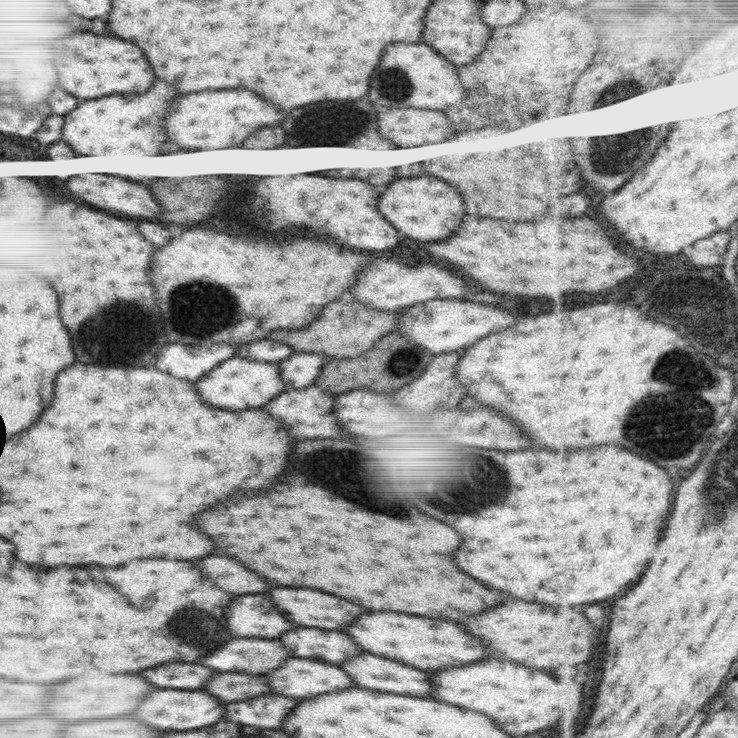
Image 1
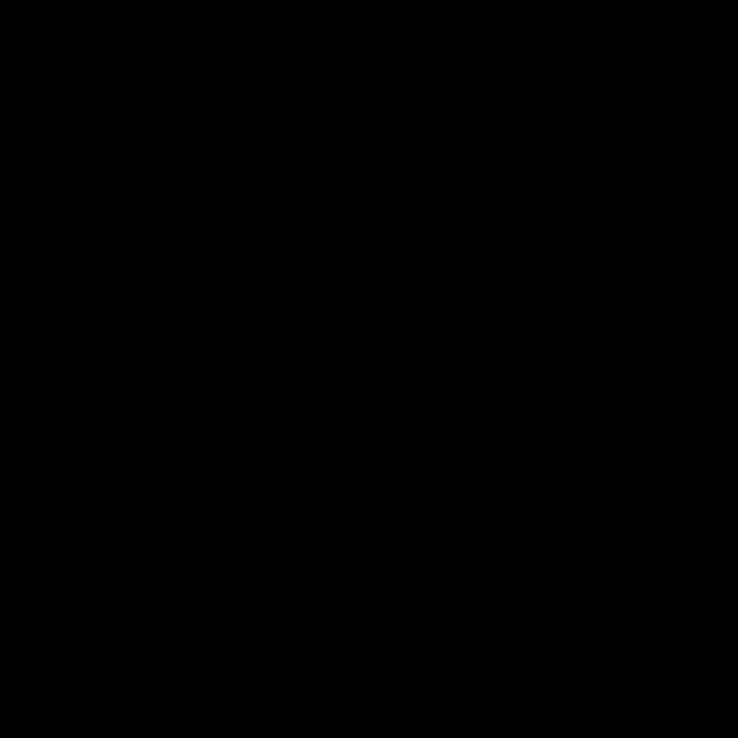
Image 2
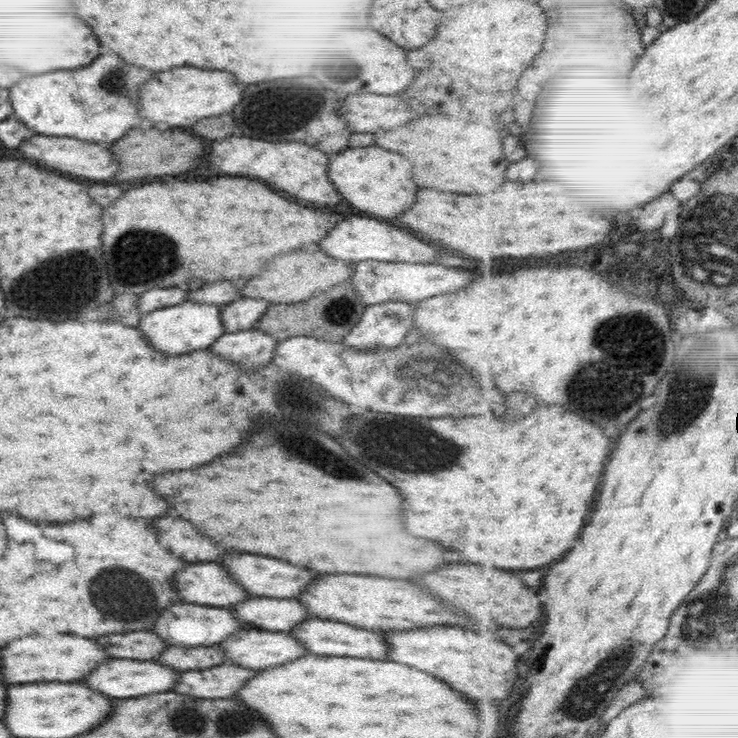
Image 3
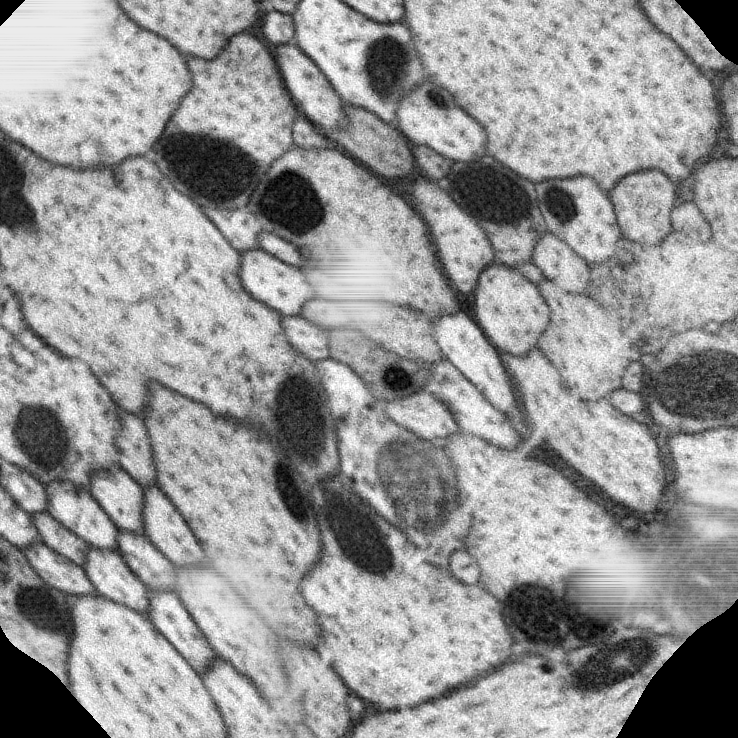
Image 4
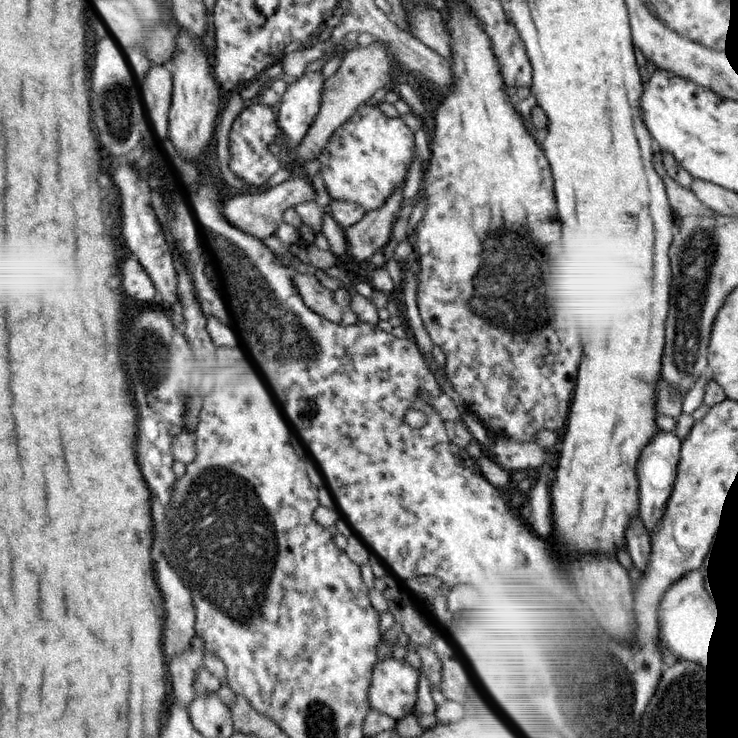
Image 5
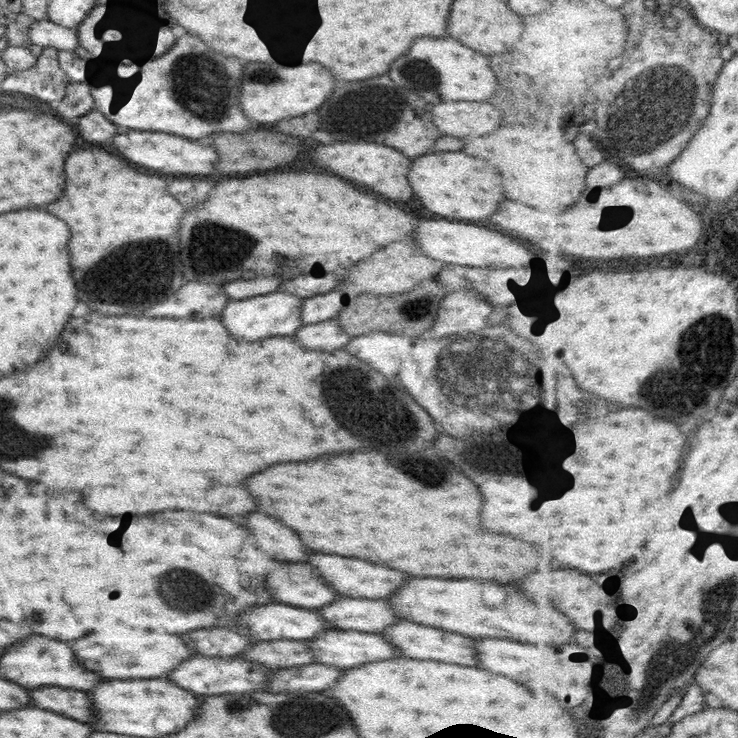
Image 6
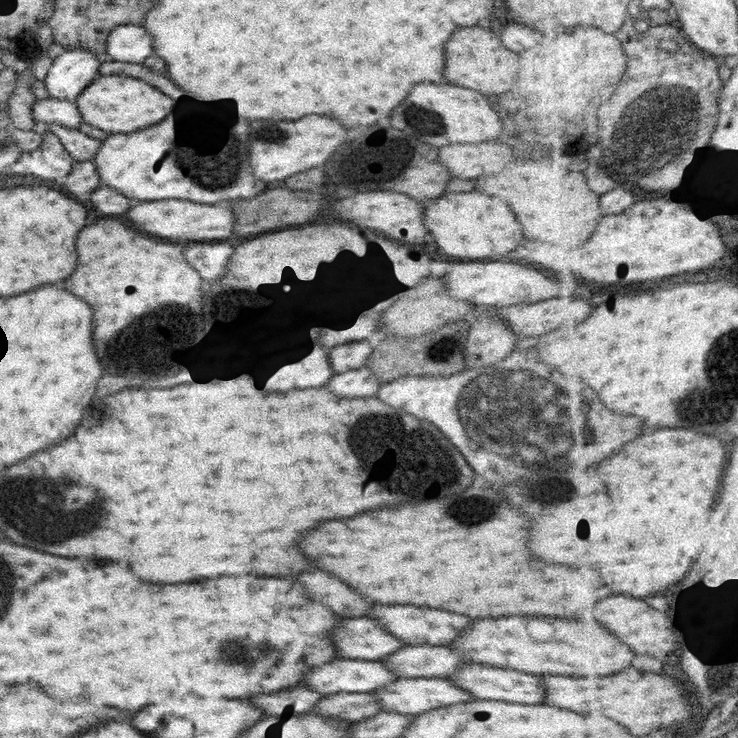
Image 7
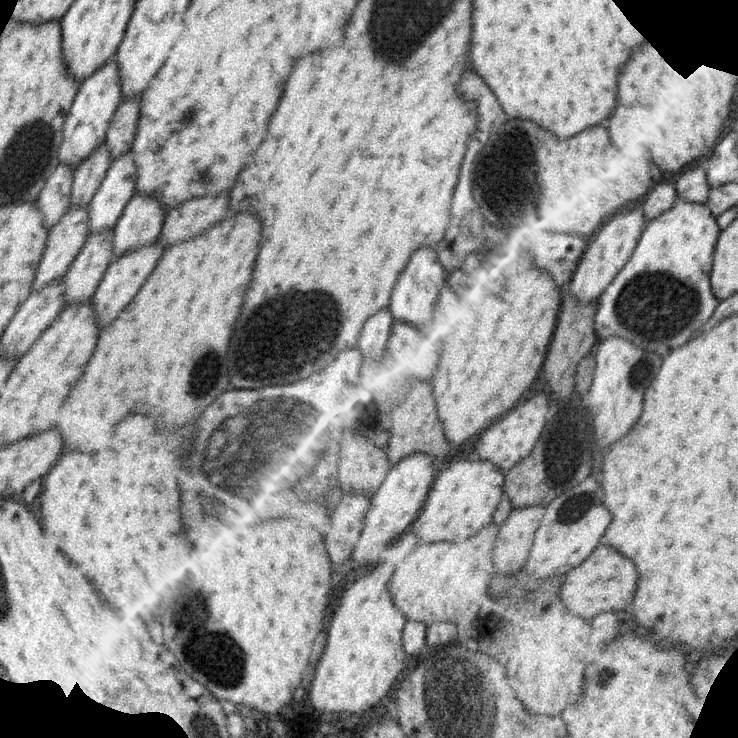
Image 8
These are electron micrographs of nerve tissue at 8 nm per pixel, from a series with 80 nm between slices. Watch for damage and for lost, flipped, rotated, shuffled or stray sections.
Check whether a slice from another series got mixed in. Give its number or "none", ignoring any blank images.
5

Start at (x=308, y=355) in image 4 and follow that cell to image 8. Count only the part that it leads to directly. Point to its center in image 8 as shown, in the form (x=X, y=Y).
(x=372, y=339)

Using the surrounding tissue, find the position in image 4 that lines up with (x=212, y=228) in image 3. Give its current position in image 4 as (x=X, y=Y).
(x=355, y=228)

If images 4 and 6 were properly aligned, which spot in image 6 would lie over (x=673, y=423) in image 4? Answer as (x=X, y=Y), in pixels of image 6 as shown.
(x=646, y=161)

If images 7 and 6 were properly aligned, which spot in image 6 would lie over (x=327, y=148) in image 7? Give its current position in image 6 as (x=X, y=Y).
(x=328, y=96)

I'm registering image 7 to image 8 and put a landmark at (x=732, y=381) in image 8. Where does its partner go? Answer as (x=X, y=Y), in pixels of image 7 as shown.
(x=243, y=49)

